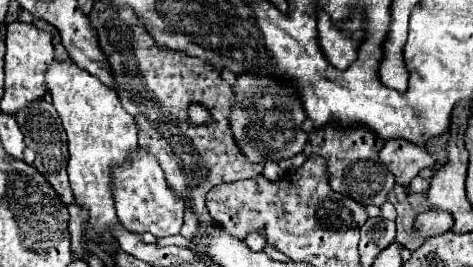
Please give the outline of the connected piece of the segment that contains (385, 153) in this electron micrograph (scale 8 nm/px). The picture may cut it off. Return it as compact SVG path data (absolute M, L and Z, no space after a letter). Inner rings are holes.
M386 141L380 151L380 159L396 177L396 185L402 187L406 187L420 169L436 163L436 159L426 149L420 149L410 141Z

